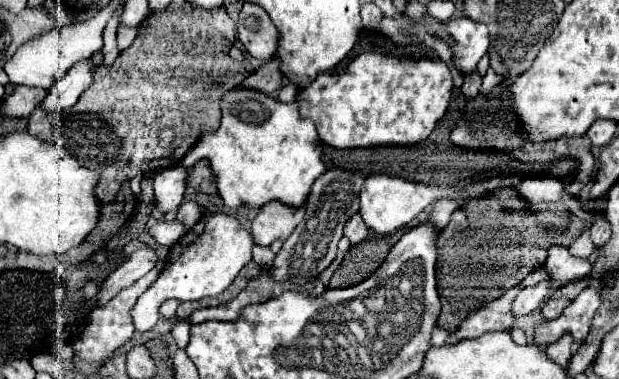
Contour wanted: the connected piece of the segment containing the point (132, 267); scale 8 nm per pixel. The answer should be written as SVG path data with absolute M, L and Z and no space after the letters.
M141 247L129 255L129 259L117 267L101 285L101 291L97 295L97 305L105 305L111 301L121 289L127 285L133 285L139 277L143 277L147 271L151 271L157 262L157 255L151 247Z

